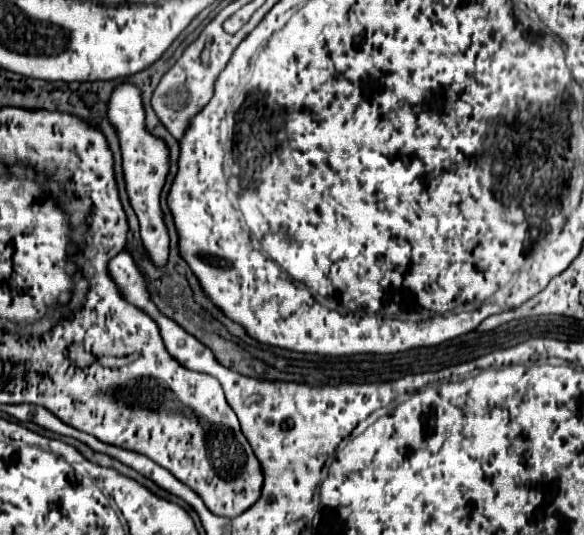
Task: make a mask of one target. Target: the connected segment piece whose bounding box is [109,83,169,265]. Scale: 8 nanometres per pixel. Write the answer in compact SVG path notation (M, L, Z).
M123 83L113 91L113 97L109 101L109 121L113 121L113 125L119 131L127 193L141 223L143 245L149 251L155 265L165 265L169 255L169 231L161 209L161 191L169 175L169 147L161 137L147 131L141 93L131 83Z

